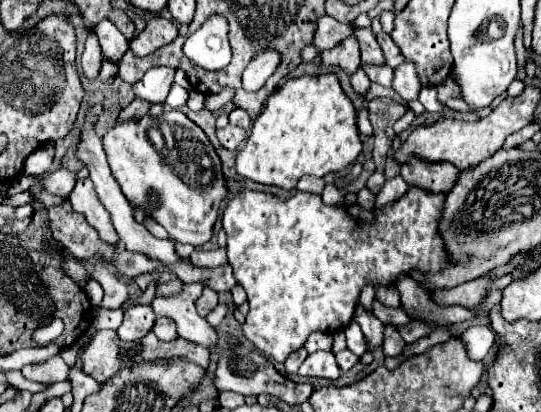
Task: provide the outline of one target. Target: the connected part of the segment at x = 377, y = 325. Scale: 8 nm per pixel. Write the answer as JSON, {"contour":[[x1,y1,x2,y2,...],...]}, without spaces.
{"contour":[[358,302,358,312,354,314,354,322,360,324,360,328,368,340,368,348,376,348,382,344,384,324,378,318,374,318,374,314,370,314,360,302]]}

